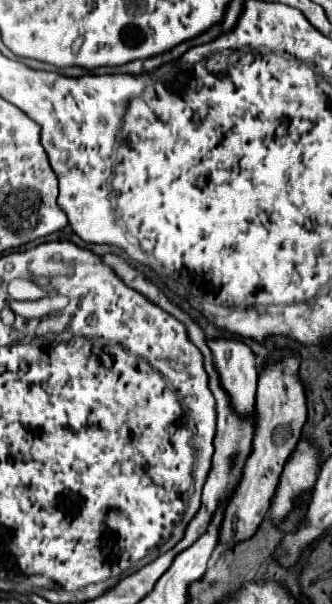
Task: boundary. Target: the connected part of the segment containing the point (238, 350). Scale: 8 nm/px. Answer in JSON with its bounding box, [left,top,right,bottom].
[210,339,256,415]

